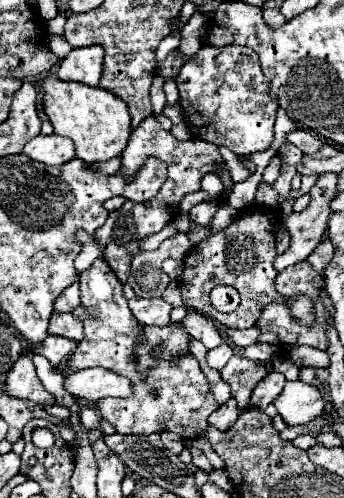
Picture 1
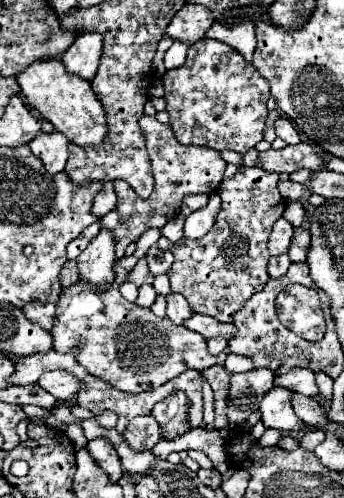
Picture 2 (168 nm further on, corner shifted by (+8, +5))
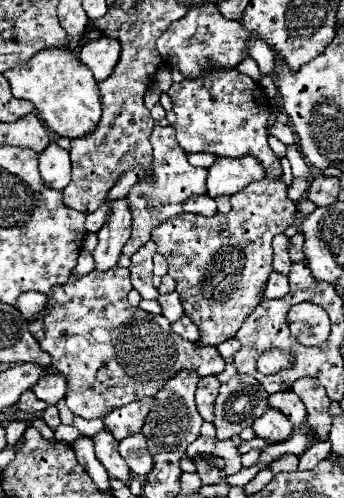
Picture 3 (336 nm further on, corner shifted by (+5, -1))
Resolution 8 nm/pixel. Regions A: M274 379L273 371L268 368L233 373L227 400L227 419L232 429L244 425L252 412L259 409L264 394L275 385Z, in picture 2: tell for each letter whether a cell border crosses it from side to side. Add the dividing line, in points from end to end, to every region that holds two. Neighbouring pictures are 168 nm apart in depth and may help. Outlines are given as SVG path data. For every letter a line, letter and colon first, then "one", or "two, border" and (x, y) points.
A: one

